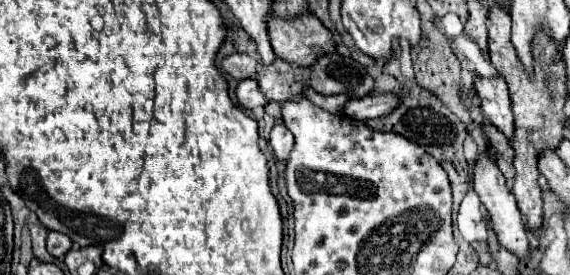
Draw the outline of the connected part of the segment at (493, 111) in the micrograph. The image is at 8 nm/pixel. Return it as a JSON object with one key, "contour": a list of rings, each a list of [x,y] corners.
{"contour":[[[475,78],[475,90],[481,98],[481,112],[491,120],[509,140],[513,138],[515,122],[511,112],[511,98],[503,78]]]}

